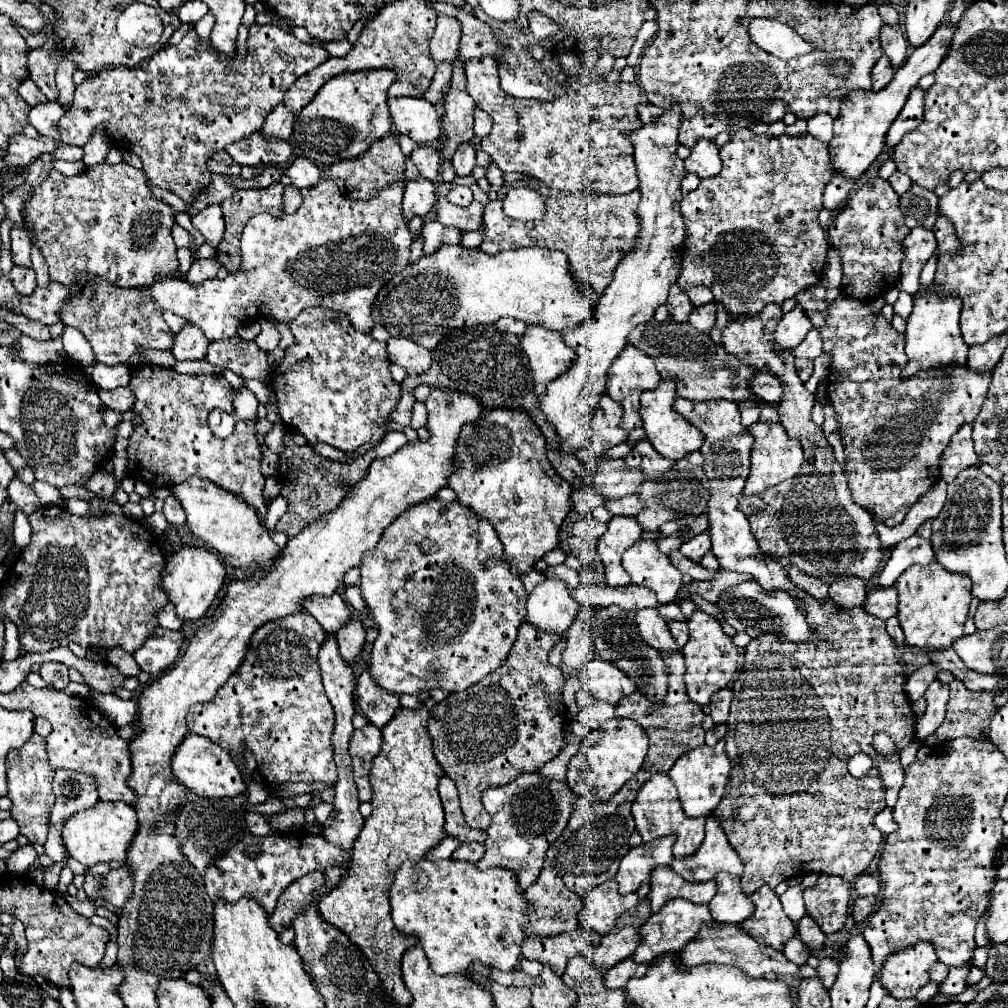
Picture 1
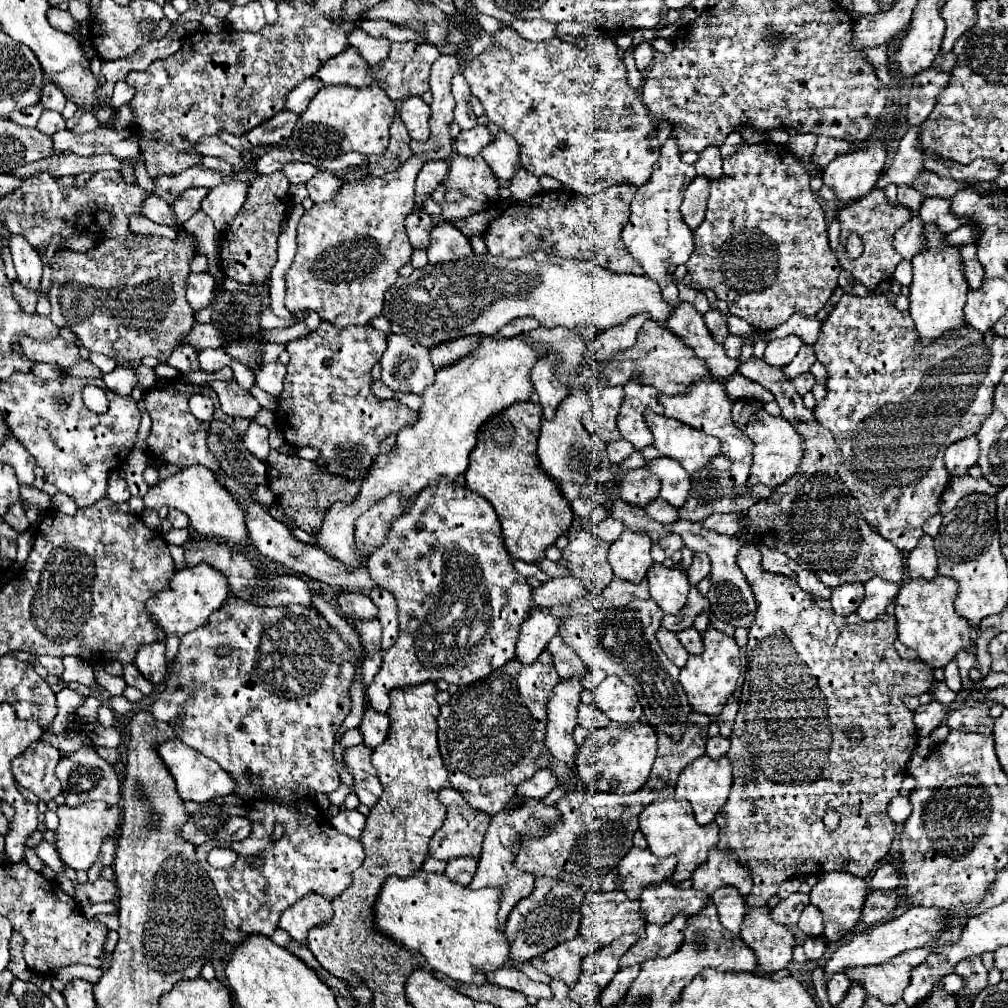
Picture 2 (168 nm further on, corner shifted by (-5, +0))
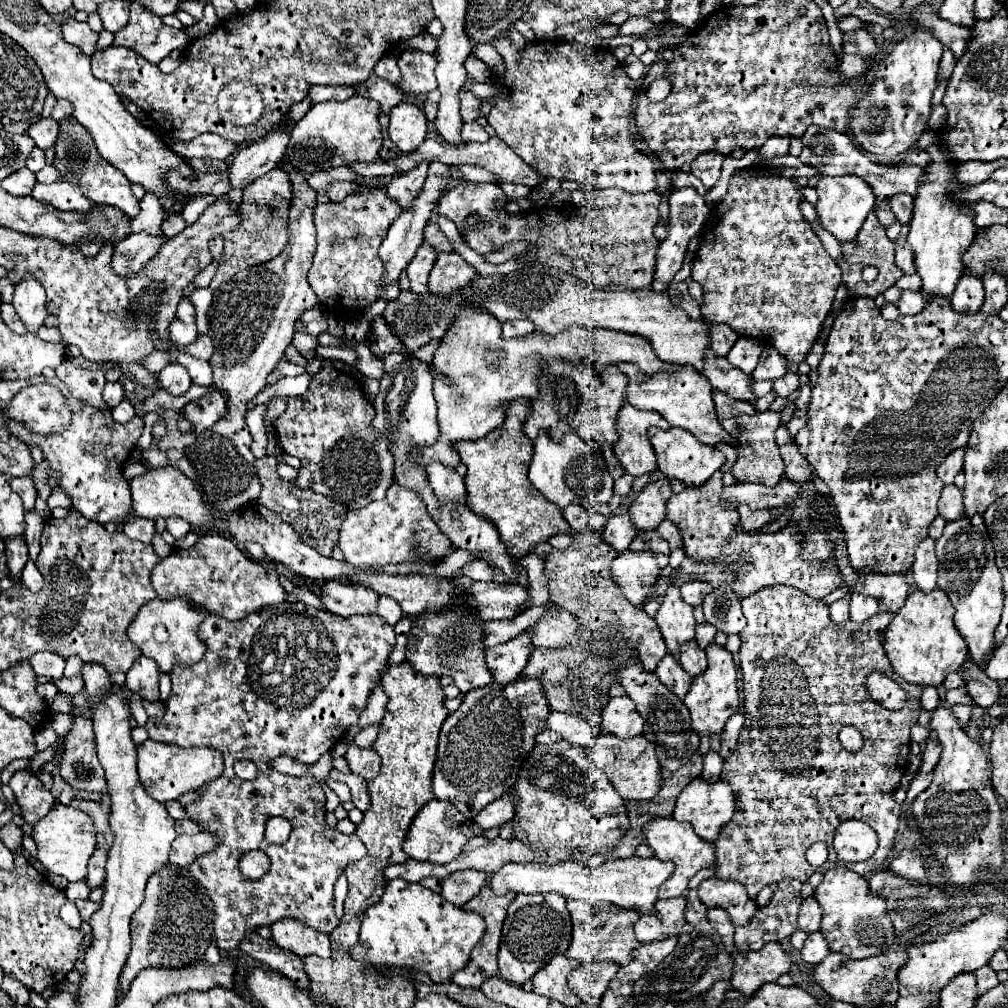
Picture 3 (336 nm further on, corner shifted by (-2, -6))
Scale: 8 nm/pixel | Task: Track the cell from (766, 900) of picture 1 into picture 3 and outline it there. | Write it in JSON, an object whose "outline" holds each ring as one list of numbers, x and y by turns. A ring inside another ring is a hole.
{"outline":[[769,942,761,950,747,952,743,956,735,954,731,988,753,996,753,992,763,984,775,982,781,974,787,974,789,966,789,956,777,942]]}

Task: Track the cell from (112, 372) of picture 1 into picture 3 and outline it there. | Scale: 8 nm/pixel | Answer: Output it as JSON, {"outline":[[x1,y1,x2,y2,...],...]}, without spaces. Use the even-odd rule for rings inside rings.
{"outline":[[107,382,105,390,103,390,103,398,105,398,107,404,111,404,111,408,117,406,123,400,123,388,121,388,121,384,119,382]]}

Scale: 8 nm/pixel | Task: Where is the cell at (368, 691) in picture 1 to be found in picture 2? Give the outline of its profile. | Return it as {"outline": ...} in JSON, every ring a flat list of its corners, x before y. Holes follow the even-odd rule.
{"outline":[[370,704,364,708,364,718,360,724,360,732,364,734,364,742,374,748,386,740,386,734,390,730,390,716,380,714,378,710,372,710]]}

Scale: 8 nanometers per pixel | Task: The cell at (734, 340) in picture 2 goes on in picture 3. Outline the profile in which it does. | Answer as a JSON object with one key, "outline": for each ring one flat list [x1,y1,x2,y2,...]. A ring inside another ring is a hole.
{"outline":[[741,336,727,354,727,360,733,362,737,368,741,368,745,374,751,374,759,360,759,354,761,354,761,342,757,338]]}

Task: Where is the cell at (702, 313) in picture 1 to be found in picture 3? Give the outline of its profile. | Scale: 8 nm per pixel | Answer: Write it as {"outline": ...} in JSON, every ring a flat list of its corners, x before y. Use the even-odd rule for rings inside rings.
{"outline":[[717,324,715,328,711,328,711,348,717,356,727,356,727,352,733,348,733,344,737,342,737,332,733,332,733,328,729,328,727,324]]}

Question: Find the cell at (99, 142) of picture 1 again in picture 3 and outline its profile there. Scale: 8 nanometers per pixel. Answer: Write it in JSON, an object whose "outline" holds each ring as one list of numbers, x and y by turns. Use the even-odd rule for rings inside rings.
{"outline":[[55,182,55,184,37,184,37,188,31,192,31,196,39,202,47,202,61,210,81,210,87,212,95,204,87,200,79,186,67,184,67,182]]}

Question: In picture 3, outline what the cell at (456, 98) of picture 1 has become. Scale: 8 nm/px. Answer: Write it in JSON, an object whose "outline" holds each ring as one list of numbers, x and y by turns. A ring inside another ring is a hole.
{"outline":[[461,90,459,92,459,98,461,98,461,116,465,122,473,122,479,118,481,114,481,104,483,100,477,98,473,92,469,90]]}

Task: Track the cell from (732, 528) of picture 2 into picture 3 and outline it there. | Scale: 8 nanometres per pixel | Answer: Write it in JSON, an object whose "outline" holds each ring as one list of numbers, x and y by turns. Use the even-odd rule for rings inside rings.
{"outline":[[739,506,741,514,741,524,745,530,759,530,765,524,773,522,773,512,771,510,749,510,747,506]]}

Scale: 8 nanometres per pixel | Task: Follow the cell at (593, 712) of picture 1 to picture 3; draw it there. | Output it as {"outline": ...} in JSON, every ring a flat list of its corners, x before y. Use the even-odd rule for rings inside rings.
{"outline":[[551,712,545,718,545,728,557,732,575,746,591,746,597,738,597,730,593,726,589,726,579,716,571,716,563,712]]}

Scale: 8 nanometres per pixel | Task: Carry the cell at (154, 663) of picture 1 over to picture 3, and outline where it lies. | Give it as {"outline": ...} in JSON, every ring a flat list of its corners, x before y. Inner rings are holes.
{"outline":[[139,656,133,668,127,672,125,686,139,694,147,702,159,700,159,668,147,656]]}

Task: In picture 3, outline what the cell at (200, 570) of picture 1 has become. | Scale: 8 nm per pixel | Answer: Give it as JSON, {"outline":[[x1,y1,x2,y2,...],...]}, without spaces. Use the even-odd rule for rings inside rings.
{"outline":[[155,598,149,604,145,604,145,608,139,610,137,618,127,628,127,636,143,652,143,656,153,658,157,662,159,670,163,674,169,674,173,670,173,666,177,666,177,664,191,666,197,660,201,660,201,656,205,652,205,644,201,644,201,640,197,636,197,628,205,620,205,616,207,616,207,612,193,608,193,604,189,600,165,602,165,600]]}

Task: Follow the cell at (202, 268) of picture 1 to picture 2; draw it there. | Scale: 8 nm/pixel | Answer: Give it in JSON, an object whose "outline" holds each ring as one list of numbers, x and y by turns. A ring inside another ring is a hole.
{"outline":[[208,270,188,276,186,298,192,306,192,310,200,310,210,304,212,296,214,296,214,284,216,284,216,278]]}

